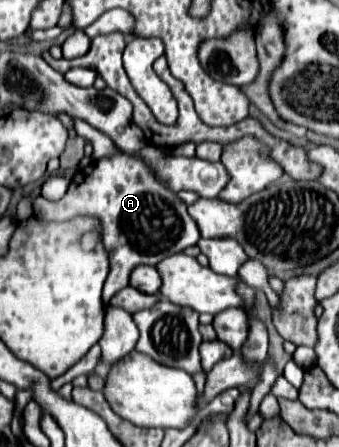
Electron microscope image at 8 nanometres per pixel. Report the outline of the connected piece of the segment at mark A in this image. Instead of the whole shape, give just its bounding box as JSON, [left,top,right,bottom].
[33,154,201,304]

